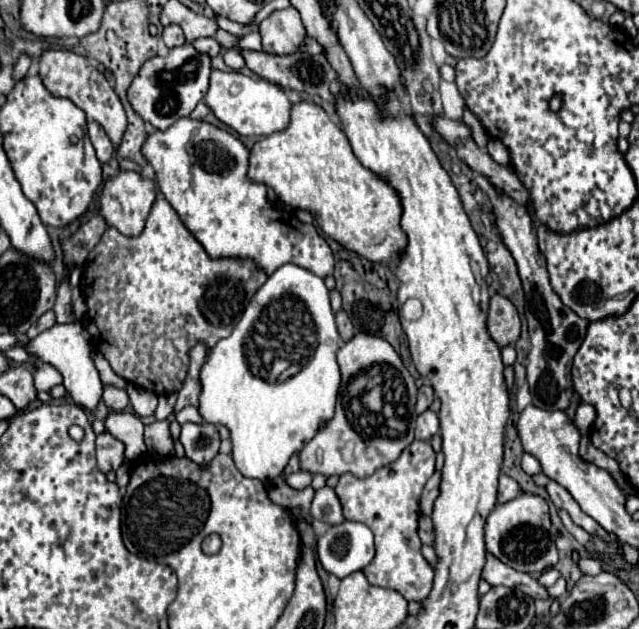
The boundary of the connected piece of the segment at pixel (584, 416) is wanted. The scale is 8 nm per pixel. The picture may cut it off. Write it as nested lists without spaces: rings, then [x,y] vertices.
[[[580,405],[574,417],[574,425],[582,435],[588,435],[588,427],[592,427],[592,419],[596,419],[596,411],[592,411],[592,407],[588,405]]]

